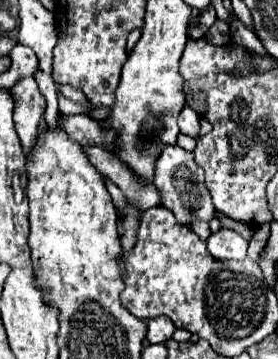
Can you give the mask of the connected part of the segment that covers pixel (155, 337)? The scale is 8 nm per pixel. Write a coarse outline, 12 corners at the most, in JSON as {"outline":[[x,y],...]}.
{"outline":[[163,315],[149,319],[149,343],[165,343],[175,323]]}

